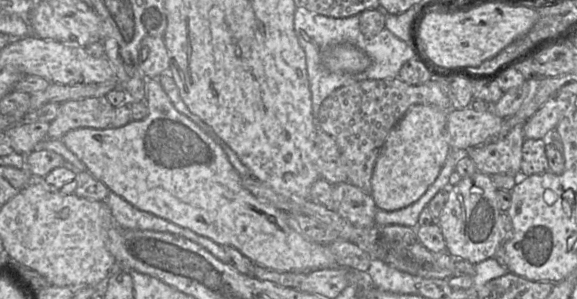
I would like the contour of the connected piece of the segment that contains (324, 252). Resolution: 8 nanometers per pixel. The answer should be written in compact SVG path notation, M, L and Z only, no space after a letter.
M147 78L146 104L148 107L148 115L143 120L132 120L127 125L120 128L77 128L67 132L61 138L61 141L85 164L87 171L90 174L92 174L97 180L103 182L111 192L119 195L137 209L149 212L180 227L187 228L192 232L206 237L221 246L231 246L233 248L236 248L245 257L250 259L255 265L260 265L267 269L275 270L278 272L311 272L317 269L335 268L338 266L336 263L336 257L331 252L327 244L318 244L306 240L303 236L301 236L298 232L296 232L288 225L287 213L258 200L249 191L243 188L241 184L241 176L229 162L222 147L218 145L211 137L209 137L192 120L177 111L165 93L164 89L162 88L159 80L156 78Z

